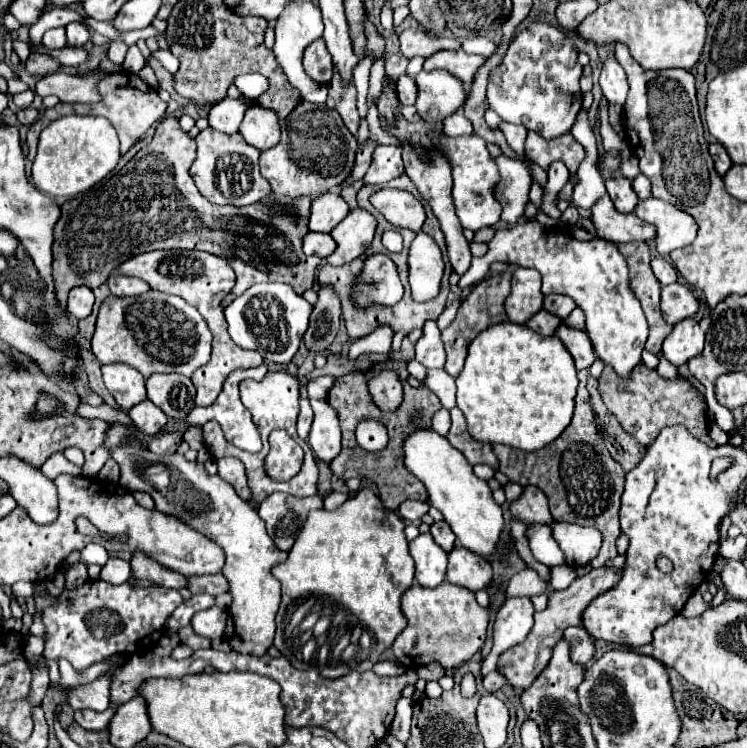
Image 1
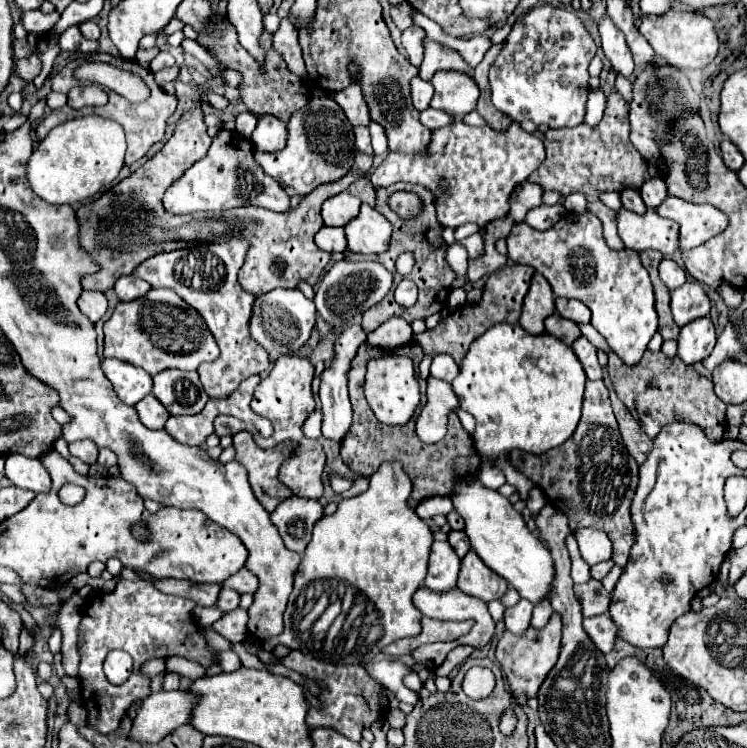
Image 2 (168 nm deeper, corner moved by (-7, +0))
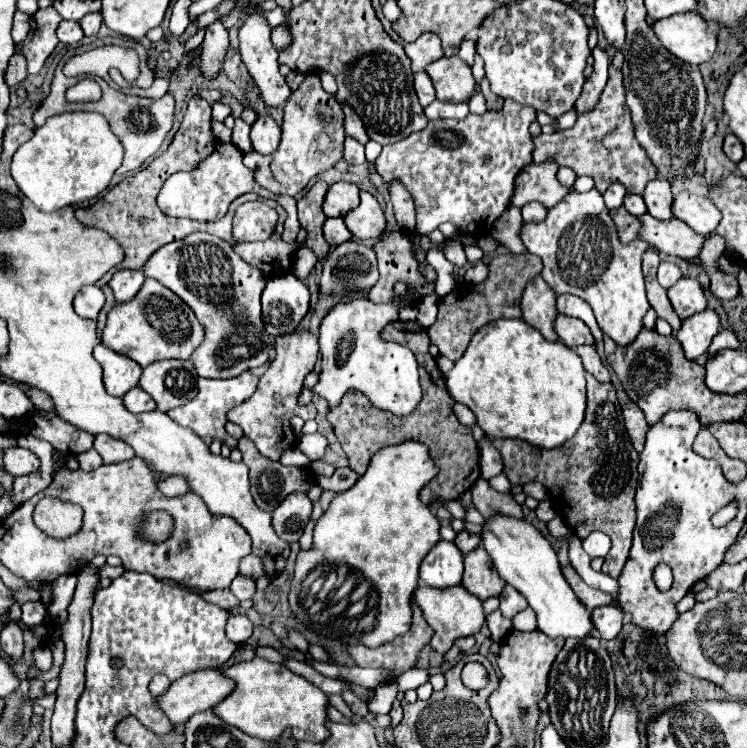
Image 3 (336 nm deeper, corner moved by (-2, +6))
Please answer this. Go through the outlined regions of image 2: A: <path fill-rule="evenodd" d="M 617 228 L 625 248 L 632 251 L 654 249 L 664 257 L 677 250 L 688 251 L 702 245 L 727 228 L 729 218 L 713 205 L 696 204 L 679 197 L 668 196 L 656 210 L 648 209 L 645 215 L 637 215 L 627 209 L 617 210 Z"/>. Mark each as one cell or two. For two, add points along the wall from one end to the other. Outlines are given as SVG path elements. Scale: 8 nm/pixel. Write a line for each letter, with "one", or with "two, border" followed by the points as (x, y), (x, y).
A: two, border (655, 212), (672, 219), (677, 224), (677, 240), (680, 248)

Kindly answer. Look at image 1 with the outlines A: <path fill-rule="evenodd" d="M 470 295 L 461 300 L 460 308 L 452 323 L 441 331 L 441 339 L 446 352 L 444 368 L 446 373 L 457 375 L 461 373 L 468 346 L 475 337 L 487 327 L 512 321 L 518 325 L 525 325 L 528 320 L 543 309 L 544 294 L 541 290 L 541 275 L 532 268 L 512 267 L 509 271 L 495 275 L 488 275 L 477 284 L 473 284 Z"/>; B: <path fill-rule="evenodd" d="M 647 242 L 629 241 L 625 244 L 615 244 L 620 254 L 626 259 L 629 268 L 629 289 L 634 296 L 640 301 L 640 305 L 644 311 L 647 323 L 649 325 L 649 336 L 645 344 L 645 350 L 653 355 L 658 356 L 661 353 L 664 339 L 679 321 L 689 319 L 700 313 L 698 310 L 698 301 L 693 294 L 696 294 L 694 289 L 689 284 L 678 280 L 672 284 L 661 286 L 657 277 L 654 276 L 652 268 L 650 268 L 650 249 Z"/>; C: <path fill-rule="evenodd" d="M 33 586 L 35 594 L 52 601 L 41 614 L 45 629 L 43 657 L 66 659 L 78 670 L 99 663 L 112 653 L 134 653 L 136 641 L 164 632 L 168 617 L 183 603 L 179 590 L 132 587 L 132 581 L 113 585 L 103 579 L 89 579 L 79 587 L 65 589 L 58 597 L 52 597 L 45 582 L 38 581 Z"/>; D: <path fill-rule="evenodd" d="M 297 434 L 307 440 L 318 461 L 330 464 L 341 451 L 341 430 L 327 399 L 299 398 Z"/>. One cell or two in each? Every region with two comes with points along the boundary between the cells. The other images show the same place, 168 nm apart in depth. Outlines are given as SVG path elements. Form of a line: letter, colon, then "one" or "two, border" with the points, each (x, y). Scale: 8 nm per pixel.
A: two, border (512, 269), (510, 272), (510, 290), (503, 303), (507, 319)
B: two, border (661, 286), (660, 310), (663, 318), (672, 326)
C: one
D: two, border (309, 400), (312, 410), (312, 421), (307, 439)

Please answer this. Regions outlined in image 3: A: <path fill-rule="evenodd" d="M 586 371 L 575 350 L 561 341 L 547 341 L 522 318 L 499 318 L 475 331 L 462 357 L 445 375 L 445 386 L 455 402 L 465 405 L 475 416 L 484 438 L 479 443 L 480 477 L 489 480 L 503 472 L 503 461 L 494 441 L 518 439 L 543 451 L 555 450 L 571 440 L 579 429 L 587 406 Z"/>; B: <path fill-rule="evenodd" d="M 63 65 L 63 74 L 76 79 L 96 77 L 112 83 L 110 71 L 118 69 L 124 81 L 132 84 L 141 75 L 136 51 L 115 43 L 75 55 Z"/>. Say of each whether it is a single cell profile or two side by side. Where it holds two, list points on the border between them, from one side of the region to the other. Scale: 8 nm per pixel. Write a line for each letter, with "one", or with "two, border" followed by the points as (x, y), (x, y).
A: one
B: one

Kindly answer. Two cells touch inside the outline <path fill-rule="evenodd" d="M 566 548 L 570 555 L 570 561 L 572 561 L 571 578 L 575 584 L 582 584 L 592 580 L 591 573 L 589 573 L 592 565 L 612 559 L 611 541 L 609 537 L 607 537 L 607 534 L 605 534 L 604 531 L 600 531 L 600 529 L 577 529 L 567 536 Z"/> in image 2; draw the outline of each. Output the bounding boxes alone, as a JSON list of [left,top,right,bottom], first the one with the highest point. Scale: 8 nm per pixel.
[[572,528,612,566],[566,534,592,584]]

